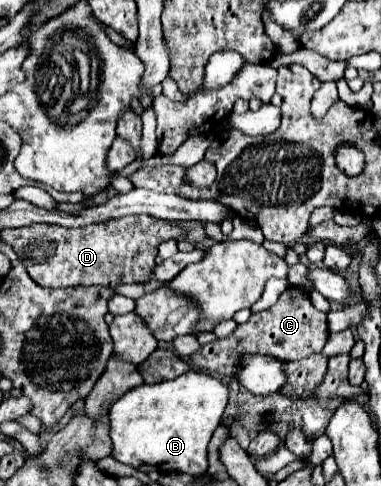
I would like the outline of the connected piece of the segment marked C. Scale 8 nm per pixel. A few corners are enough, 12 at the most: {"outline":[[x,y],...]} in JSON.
{"outline":[[303,290],[251,314],[191,356],[235,376],[241,354],[303,360],[327,342],[327,314]]}

